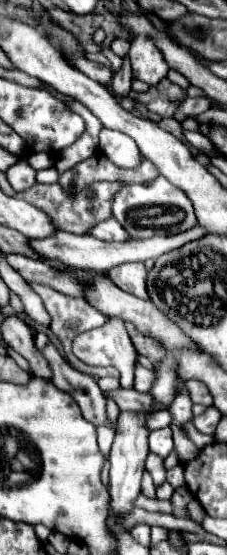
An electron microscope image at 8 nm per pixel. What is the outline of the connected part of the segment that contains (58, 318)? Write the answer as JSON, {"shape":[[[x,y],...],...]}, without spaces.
{"shape":[[[30,283],[30,287],[42,297],[42,301],[44,301],[44,305],[46,305],[46,311],[48,311],[50,317],[52,317],[50,331],[58,337],[58,341],[60,341],[60,345],[62,345],[62,355],[66,357],[66,361],[68,361],[74,369],[78,369],[78,371],[82,371],[82,373],[88,373],[88,375],[92,375],[92,377],[106,377],[106,375],[118,377],[118,371],[116,371],[116,369],[110,369],[110,367],[90,367],[90,365],[78,361],[78,359],[74,357],[74,353],[70,351],[70,343],[72,343],[74,335],[78,335],[78,333],[82,333],[82,331],[88,331],[88,329],[94,329],[94,327],[100,327],[100,325],[106,321],[106,315],[98,313],[98,309],[94,309],[94,307],[92,307],[88,301],[84,301],[84,299],[66,297],[66,295],[56,293],[54,289],[50,289],[50,287],[46,287],[46,285],[38,285],[38,283]]]}

